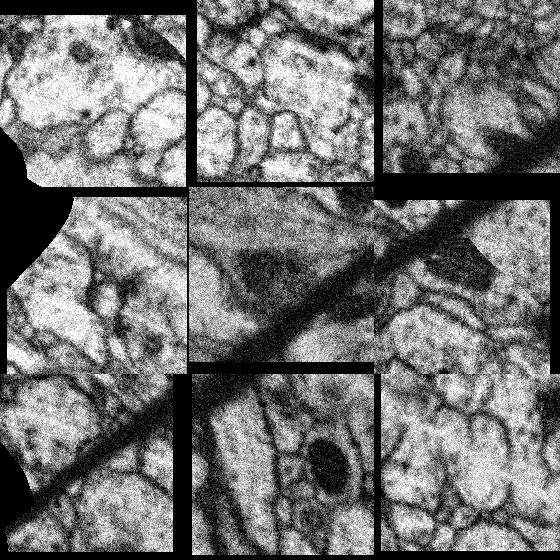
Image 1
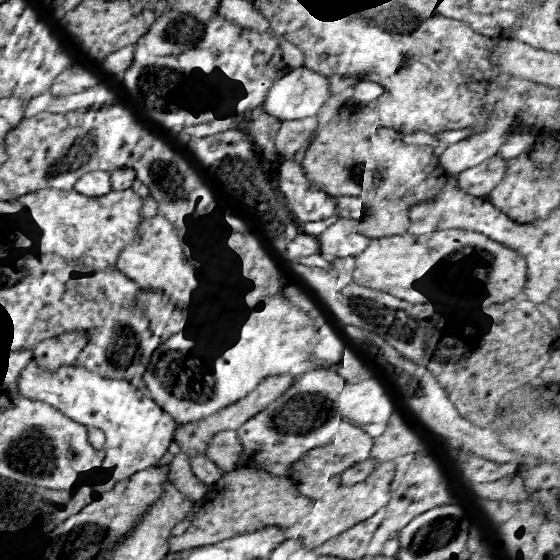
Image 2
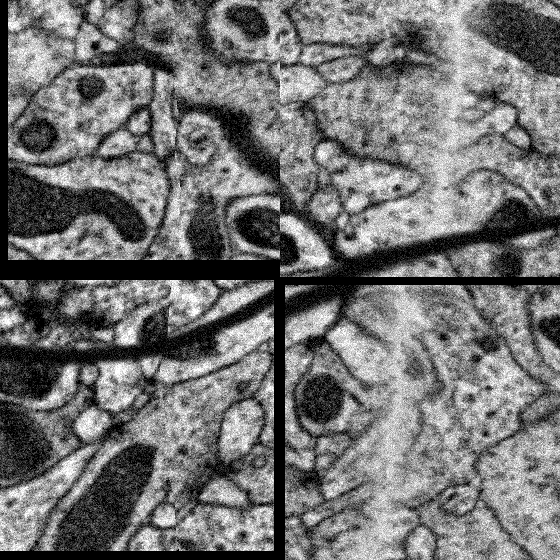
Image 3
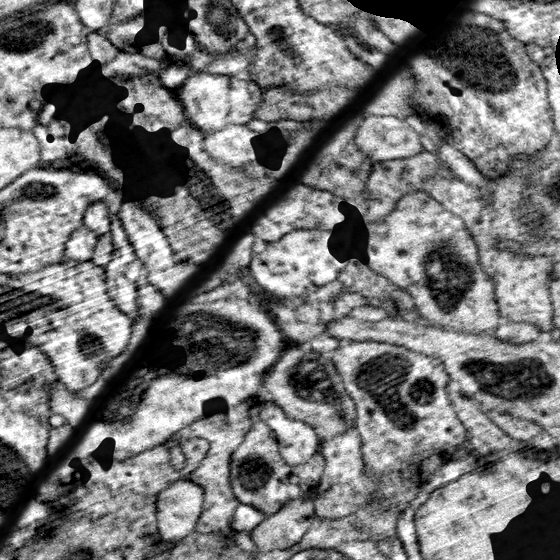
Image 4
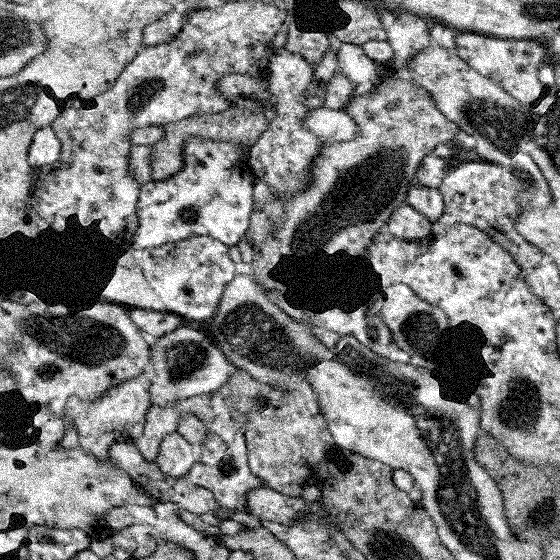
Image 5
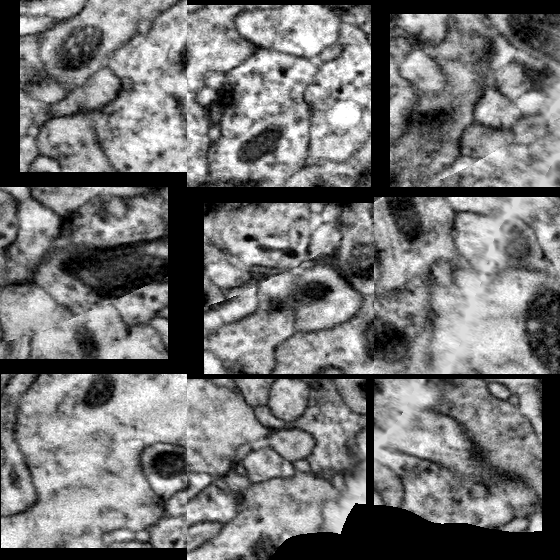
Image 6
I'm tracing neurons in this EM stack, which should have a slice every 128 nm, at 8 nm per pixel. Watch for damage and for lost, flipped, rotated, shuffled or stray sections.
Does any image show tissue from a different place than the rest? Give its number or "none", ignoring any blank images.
1

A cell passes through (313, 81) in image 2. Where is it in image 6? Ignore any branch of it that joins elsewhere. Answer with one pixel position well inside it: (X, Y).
(418, 66)

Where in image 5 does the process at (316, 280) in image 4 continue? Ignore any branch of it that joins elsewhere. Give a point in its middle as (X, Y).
(190, 276)

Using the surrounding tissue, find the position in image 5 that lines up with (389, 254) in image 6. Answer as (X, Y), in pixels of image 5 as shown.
(285, 332)

